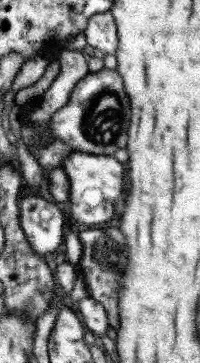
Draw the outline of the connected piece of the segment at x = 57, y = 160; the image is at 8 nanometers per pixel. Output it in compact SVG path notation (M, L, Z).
M67 47L60 54L60 70L53 80L49 88L44 92L40 99L30 99L26 104L20 108L20 123L21 123L21 137L27 145L28 151L39 162L44 172L55 168L64 169L64 160L71 155L77 153L77 147L67 145L59 139L54 139L48 135L48 125L52 122L54 115L61 108L64 108L72 97L72 93L79 83L86 75L91 73L90 65L88 64L89 57L81 52L81 50L72 50Z

